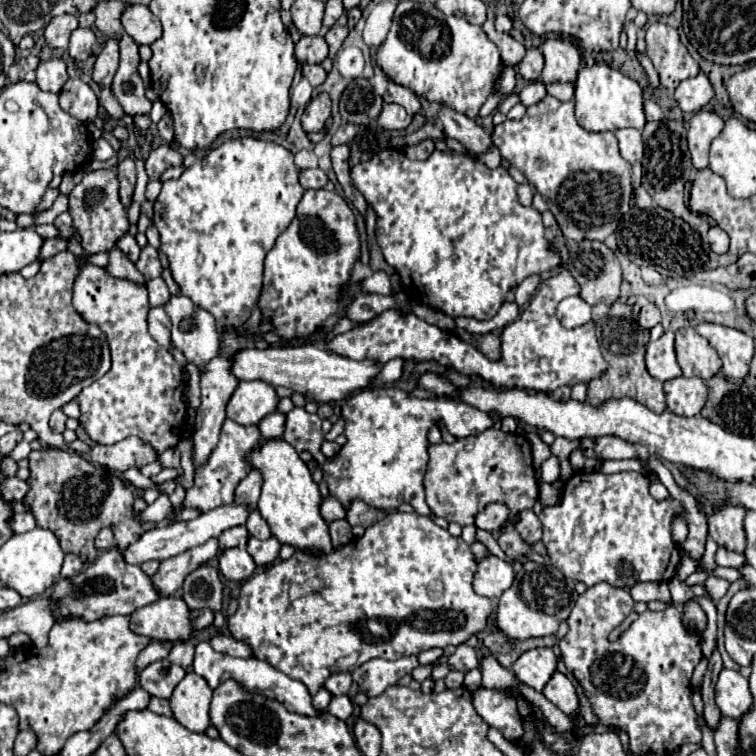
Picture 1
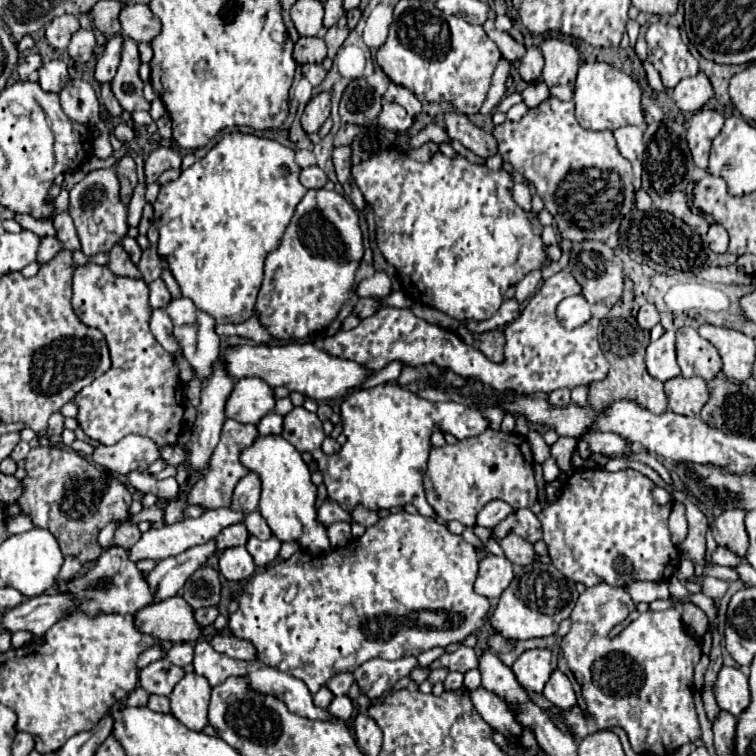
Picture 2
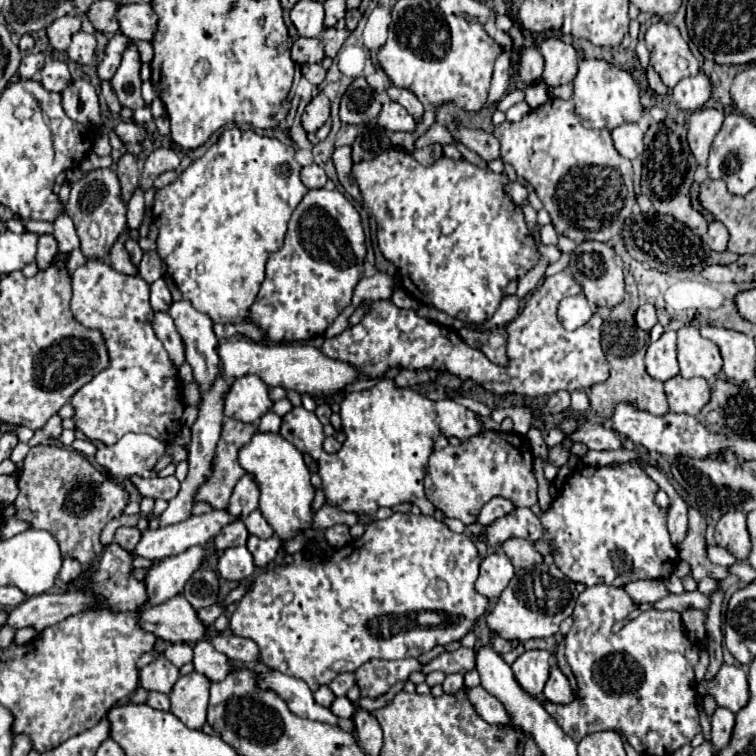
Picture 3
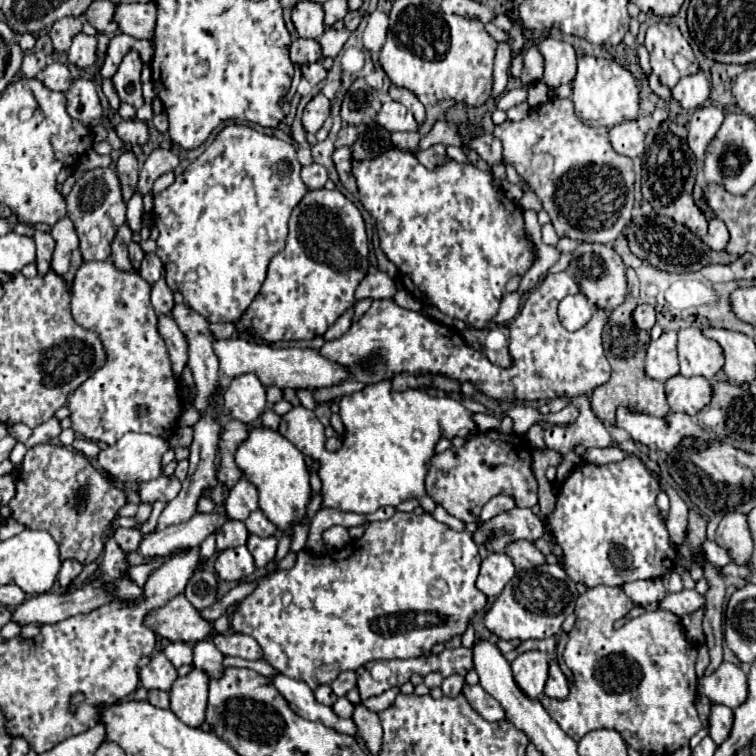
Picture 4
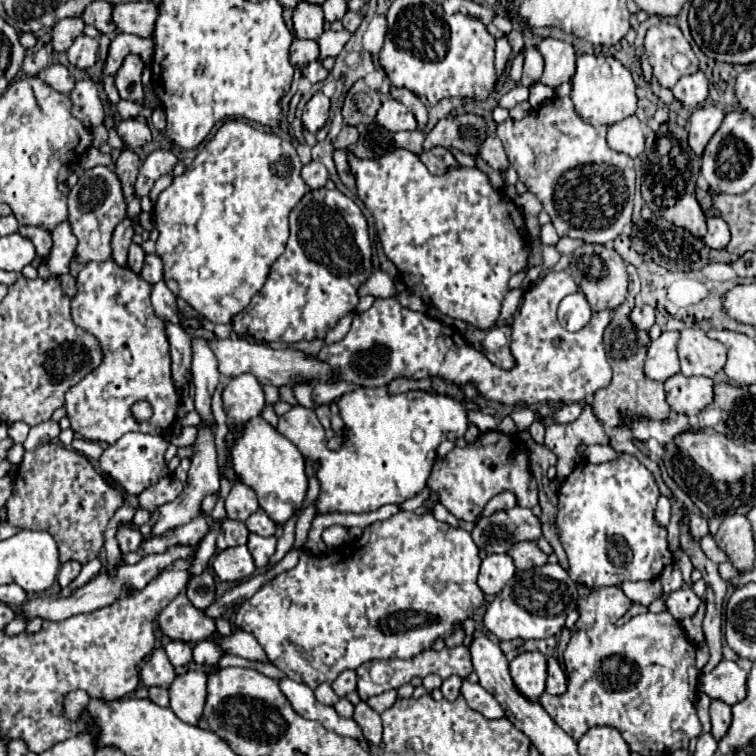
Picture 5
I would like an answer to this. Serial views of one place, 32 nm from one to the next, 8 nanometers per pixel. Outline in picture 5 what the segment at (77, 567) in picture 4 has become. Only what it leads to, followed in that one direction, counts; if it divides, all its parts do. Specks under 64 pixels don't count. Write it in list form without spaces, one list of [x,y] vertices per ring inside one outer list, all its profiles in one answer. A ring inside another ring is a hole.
[[[66,562],[66,564],[62,564],[62,568],[60,568],[60,572],[58,572],[58,582],[60,582],[60,586],[66,588],[66,586],[80,574],[80,570],[82,570],[82,566],[80,566],[78,562]]]

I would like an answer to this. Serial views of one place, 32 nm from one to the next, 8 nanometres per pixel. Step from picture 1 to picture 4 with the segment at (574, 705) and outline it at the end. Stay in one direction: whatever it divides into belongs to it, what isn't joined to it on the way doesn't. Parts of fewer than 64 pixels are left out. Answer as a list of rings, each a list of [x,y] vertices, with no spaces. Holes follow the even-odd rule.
[[[550,660],[550,672],[548,672],[544,694],[550,698],[566,698],[568,696],[568,680],[562,674],[562,670],[558,668],[556,660]]]

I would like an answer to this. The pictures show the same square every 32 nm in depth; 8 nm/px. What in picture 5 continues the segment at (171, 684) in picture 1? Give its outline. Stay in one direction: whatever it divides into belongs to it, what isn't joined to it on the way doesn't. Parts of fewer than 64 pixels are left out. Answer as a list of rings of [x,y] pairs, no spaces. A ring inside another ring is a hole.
[[[156,648],[148,658],[146,658],[146,664],[144,668],[140,670],[140,676],[142,676],[142,682],[144,686],[164,686],[168,688],[174,680],[174,666],[170,664],[164,648]]]

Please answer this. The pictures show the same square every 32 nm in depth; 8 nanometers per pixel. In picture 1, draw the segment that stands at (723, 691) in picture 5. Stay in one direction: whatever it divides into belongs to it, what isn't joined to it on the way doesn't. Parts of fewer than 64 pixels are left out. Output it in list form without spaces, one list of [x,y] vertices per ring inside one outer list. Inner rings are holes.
[[[722,668],[716,682],[716,704],[724,716],[740,720],[752,706],[748,680],[738,670]]]

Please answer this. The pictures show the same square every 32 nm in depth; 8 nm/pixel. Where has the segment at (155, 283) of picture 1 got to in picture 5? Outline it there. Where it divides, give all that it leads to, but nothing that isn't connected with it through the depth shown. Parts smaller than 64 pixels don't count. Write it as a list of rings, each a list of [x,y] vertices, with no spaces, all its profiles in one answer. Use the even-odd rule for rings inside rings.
[[[158,282],[158,284],[154,284],[154,286],[152,286],[152,306],[154,306],[156,316],[160,316],[162,320],[172,320],[172,324],[180,324],[180,326],[184,328],[184,324],[182,324],[182,320],[180,320],[180,314],[178,314],[176,296],[168,290],[168,286],[166,286],[164,282]]]

